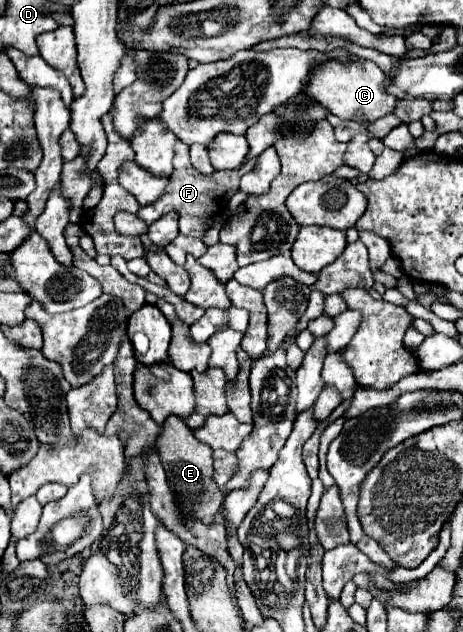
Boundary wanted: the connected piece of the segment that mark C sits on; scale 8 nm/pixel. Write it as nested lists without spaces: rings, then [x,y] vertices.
[[[372,61],[352,63],[352,67],[344,67],[342,63],[328,63],[328,67],[320,67],[316,75],[312,75],[312,83],[308,83],[308,95],[314,97],[318,103],[324,103],[328,111],[340,119],[354,121],[356,117],[372,123],[380,117],[386,117],[396,107],[396,97],[386,91],[392,85],[392,79],[384,75],[384,71]]]

